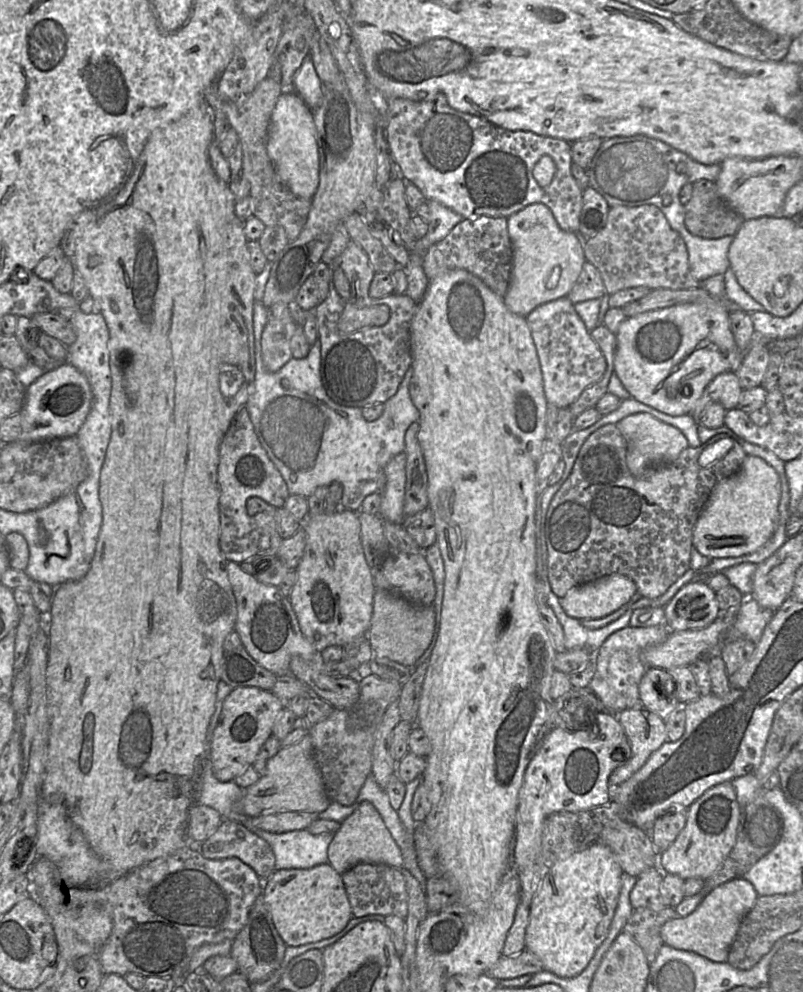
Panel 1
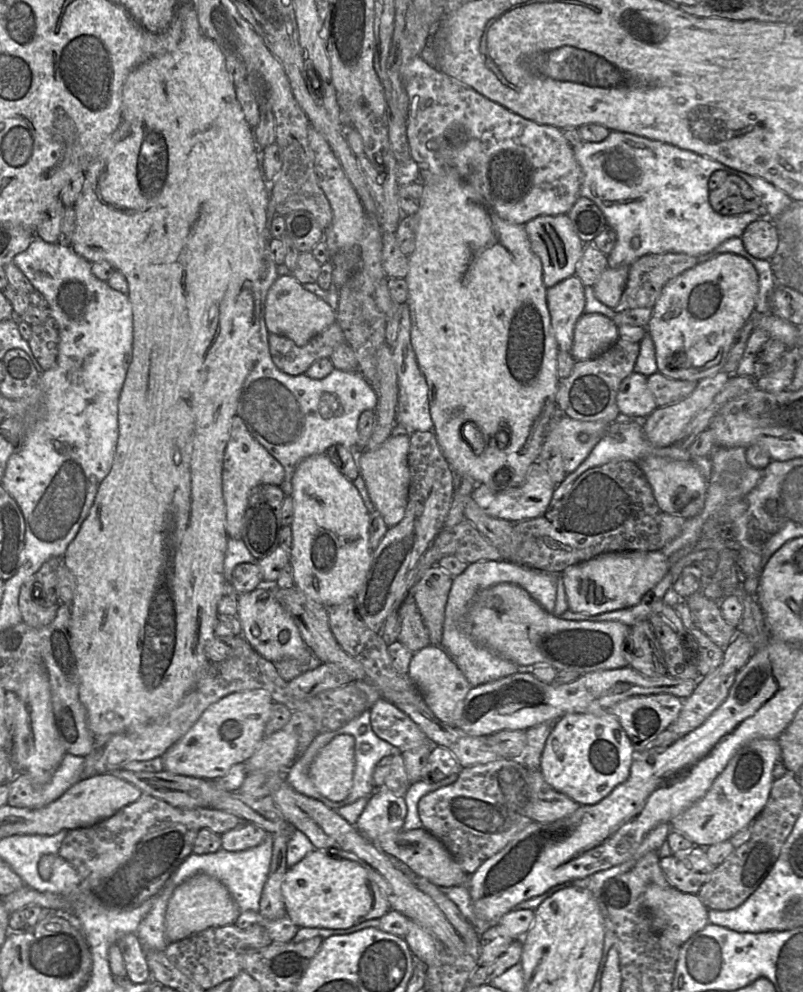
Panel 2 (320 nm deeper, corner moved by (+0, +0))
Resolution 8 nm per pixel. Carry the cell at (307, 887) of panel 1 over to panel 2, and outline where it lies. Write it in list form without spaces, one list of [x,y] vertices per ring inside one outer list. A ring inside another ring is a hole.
[[[318,849],[287,870],[282,895],[287,916],[299,928],[347,929],[366,920],[380,919],[390,910],[389,902],[363,866],[332,858]]]

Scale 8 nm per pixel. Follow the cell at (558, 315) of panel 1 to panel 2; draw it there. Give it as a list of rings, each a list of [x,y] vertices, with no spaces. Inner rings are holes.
[[[577,275],[570,276],[548,288],[546,298],[558,348],[571,352],[575,325],[586,305],[584,285]]]

